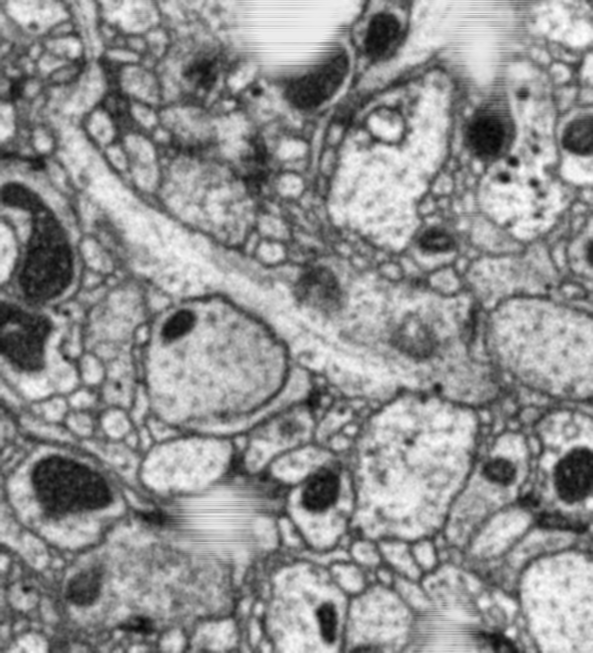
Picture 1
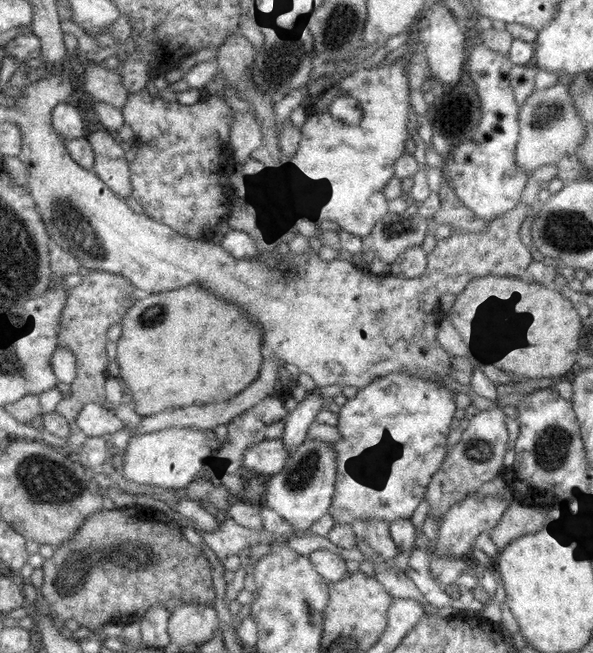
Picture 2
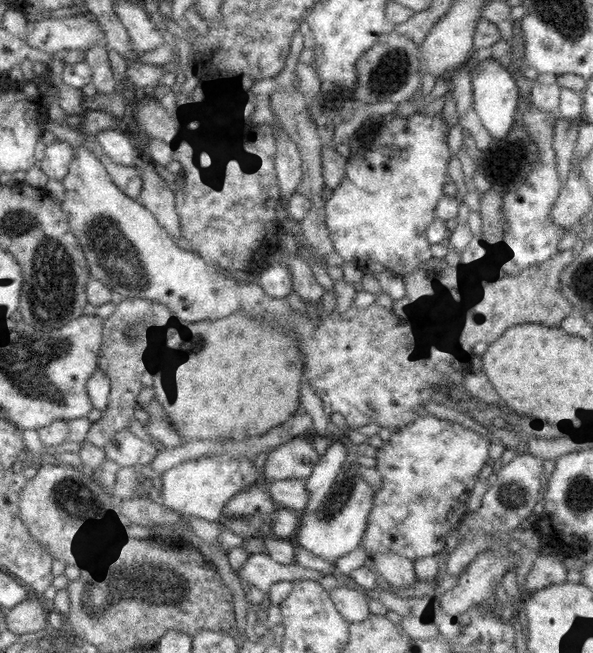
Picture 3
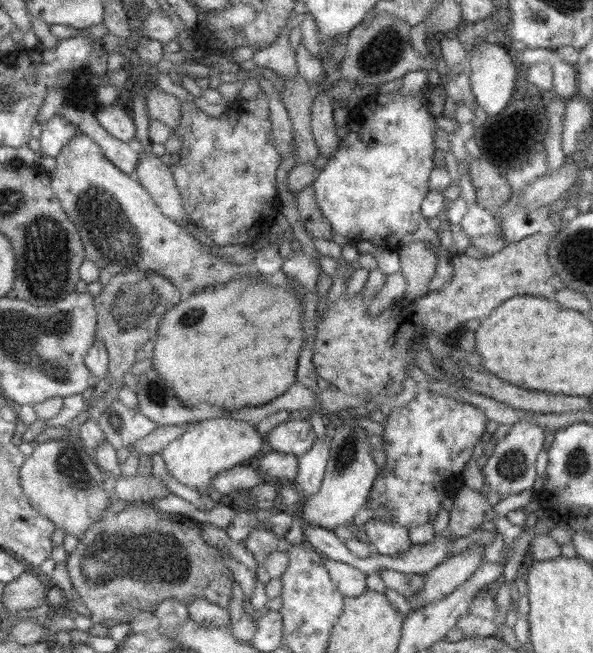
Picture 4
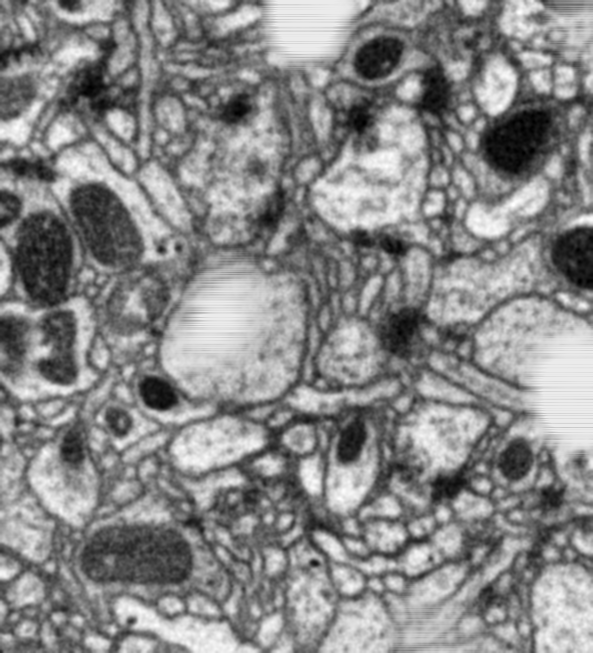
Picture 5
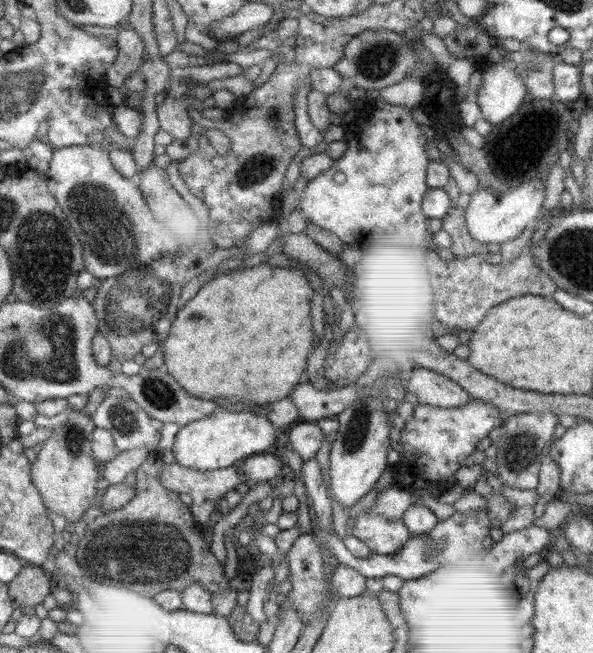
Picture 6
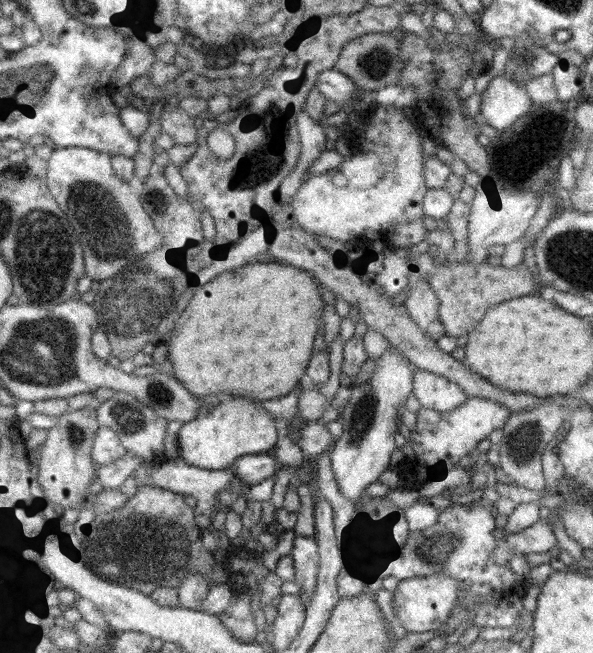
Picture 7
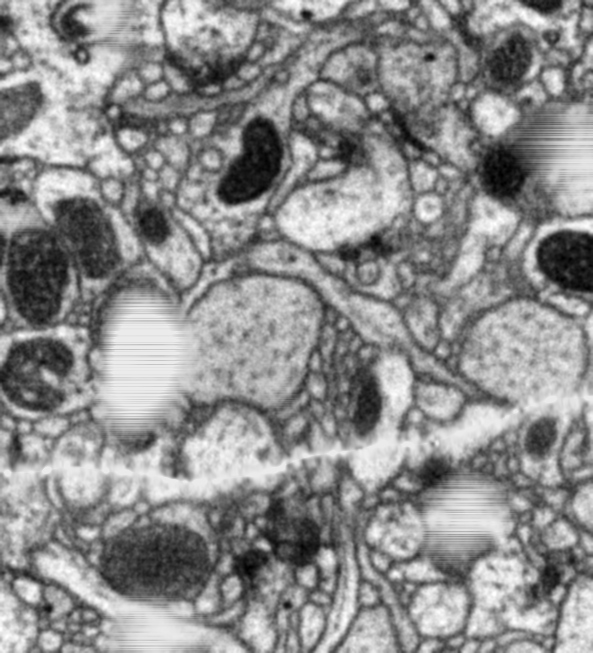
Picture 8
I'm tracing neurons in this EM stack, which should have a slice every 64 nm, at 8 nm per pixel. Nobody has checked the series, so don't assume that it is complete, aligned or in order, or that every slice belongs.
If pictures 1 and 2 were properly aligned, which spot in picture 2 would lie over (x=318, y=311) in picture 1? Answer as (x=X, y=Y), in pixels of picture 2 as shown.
(x=287, y=299)

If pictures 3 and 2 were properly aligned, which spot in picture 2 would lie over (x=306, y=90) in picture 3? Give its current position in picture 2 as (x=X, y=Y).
(x=258, y=53)

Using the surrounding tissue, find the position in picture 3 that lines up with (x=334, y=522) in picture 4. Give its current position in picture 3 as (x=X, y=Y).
(x=338, y=548)

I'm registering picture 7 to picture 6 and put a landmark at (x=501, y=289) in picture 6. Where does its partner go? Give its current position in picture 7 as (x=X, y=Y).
(x=501, y=289)

